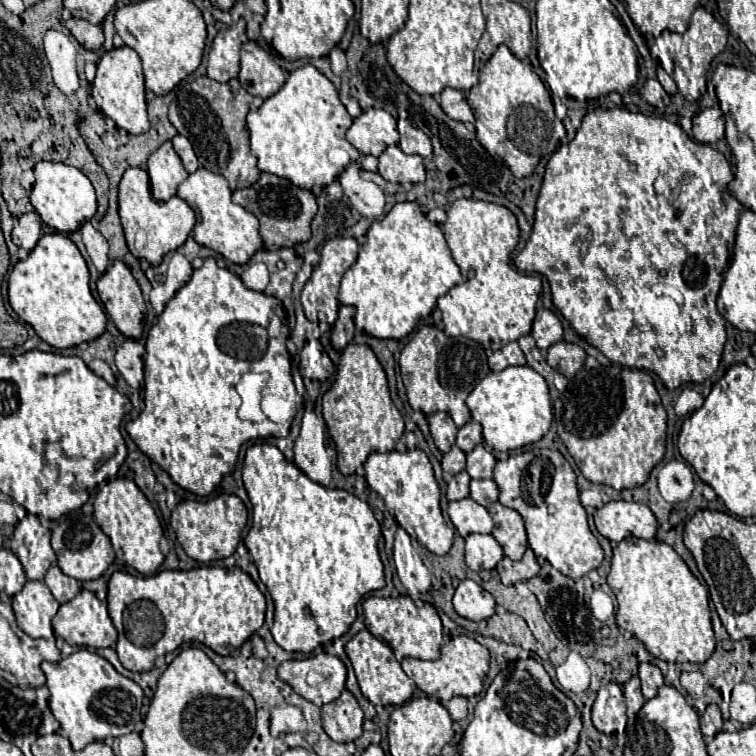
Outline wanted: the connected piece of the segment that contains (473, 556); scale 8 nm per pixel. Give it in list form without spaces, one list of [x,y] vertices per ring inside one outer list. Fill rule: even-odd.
[[[469,535],[465,545],[465,563],[473,571],[493,569],[503,559],[503,549],[493,535]]]

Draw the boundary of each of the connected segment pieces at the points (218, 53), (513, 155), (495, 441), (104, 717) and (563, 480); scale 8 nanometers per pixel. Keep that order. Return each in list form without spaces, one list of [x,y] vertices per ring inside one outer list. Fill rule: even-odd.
[[[231,25],[225,31],[219,31],[213,39],[207,63],[207,77],[227,83],[239,73],[239,49],[241,49],[241,33],[245,25]]]
[[[493,53],[480,69],[477,87],[467,94],[473,115],[477,141],[491,153],[499,155],[515,177],[529,177],[541,157],[565,139],[565,127],[557,119],[551,95],[531,65],[519,61],[513,53]]]
[[[507,367],[499,373],[489,373],[467,397],[467,407],[471,409],[471,415],[477,423],[483,425],[483,437],[485,443],[493,449],[493,451],[511,451],[511,449],[519,449],[531,443],[537,443],[539,439],[543,439],[543,435],[549,431],[551,421],[553,421],[553,409],[551,409],[551,399],[549,399],[549,387],[547,381],[533,371],[531,367]]]
[[[79,649],[79,651],[71,653],[69,657],[61,659],[59,663],[41,663],[41,669],[47,677],[47,687],[51,691],[49,707],[55,715],[55,719],[67,731],[67,737],[69,737],[75,751],[81,751],[85,745],[89,745],[93,741],[103,741],[107,737],[127,735],[141,721],[143,689],[135,681],[117,673],[115,667],[107,659],[103,659],[101,655],[97,655],[93,651],[87,651],[87,649]]]
[[[539,449],[539,451],[523,451],[517,455],[511,455],[505,461],[497,461],[495,465],[495,475],[493,481],[499,485],[499,501],[509,507],[515,509],[523,521],[525,521],[525,529],[527,529],[527,537],[529,537],[529,547],[535,551],[537,557],[547,559],[559,573],[571,577],[571,579],[579,579],[583,575],[587,575],[591,569],[597,569],[603,561],[603,549],[597,541],[597,537],[591,533],[589,525],[587,525],[587,513],[583,509],[583,505],[579,503],[579,489],[577,489],[577,475],[573,471],[573,467],[569,465],[569,461],[555,449]],[[537,457],[545,457],[547,467],[553,467],[551,473],[551,487],[547,489],[549,493],[545,493],[547,497],[543,499],[531,499],[529,491],[523,489],[523,479],[527,469],[531,467],[533,459]]]

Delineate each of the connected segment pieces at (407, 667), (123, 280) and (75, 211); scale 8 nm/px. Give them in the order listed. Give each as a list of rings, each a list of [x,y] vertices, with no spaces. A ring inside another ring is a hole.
[[[459,635],[441,647],[441,657],[437,661],[403,659],[401,667],[415,681],[415,685],[421,691],[425,691],[429,697],[435,697],[439,701],[449,701],[455,695],[473,697],[483,691],[483,681],[489,671],[489,651],[475,639]]]
[[[115,261],[97,281],[97,291],[115,327],[125,337],[141,339],[145,301],[135,277],[125,267],[125,263]]]
[[[41,161],[35,165],[35,185],[31,191],[31,205],[49,227],[59,233],[79,231],[85,221],[89,221],[97,213],[97,199],[91,181],[75,167],[65,163]]]

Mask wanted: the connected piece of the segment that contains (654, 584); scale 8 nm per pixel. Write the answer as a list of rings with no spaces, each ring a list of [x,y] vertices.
[[[623,539],[613,551],[607,583],[619,603],[615,615],[619,629],[643,641],[653,657],[667,663],[705,663],[711,657],[715,635],[707,589],[667,543]]]

